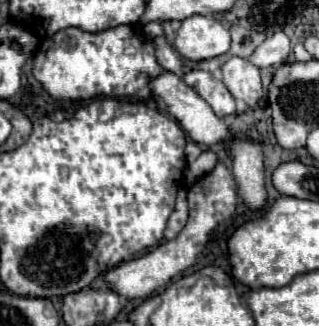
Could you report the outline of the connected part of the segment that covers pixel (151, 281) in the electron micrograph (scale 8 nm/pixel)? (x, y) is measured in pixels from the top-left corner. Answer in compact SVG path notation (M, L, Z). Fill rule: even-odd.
M217 164L211 174L197 180L189 190L189 222L179 232L175 240L163 242L153 252L139 256L131 262L121 262L117 268L107 272L107 280L123 294L125 298L147 298L155 290L165 288L171 280L175 280L181 272L193 268L197 264L199 254L209 242L211 232L225 220L235 214L235 184L229 184L229 168L225 164Z

